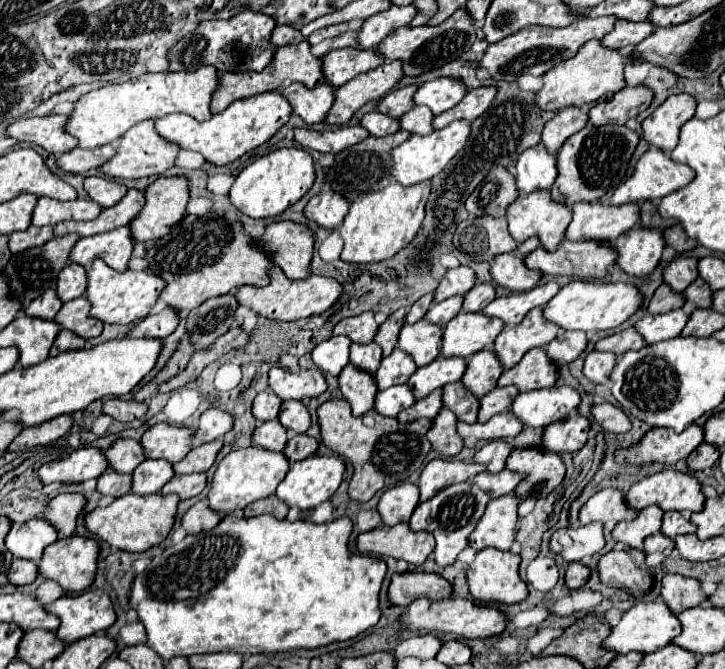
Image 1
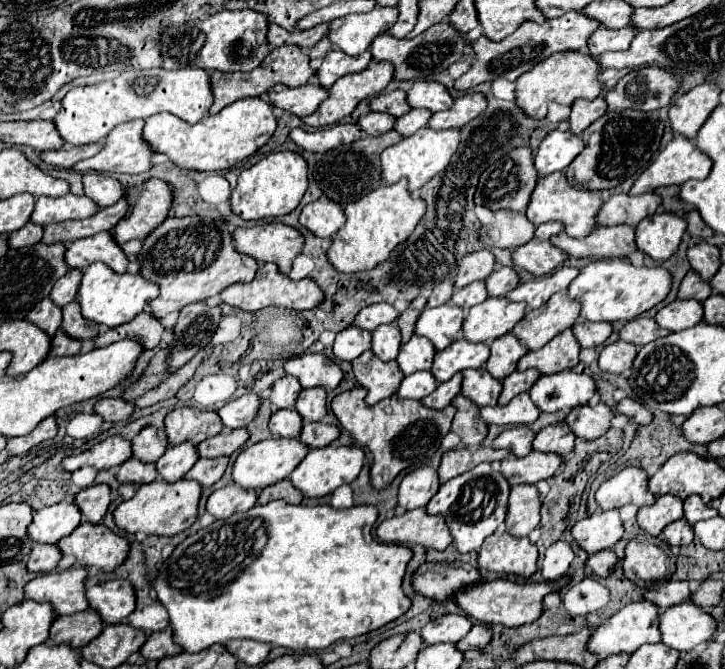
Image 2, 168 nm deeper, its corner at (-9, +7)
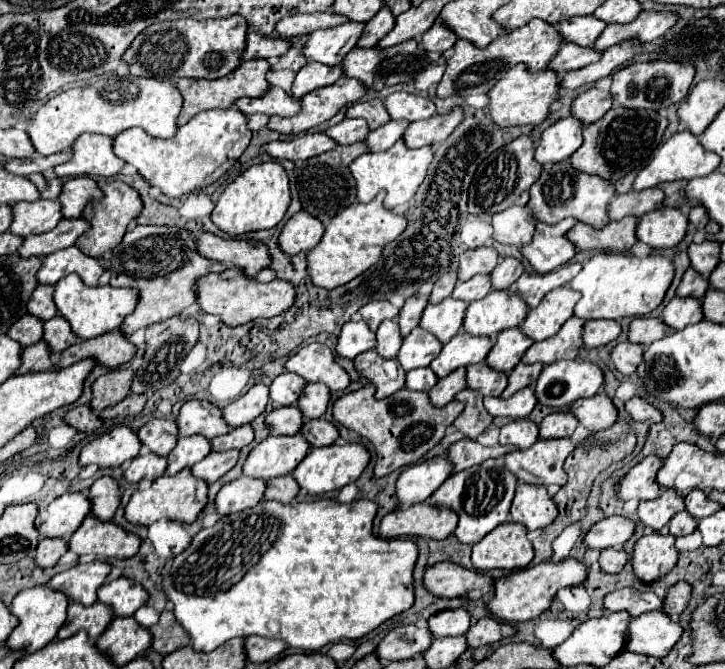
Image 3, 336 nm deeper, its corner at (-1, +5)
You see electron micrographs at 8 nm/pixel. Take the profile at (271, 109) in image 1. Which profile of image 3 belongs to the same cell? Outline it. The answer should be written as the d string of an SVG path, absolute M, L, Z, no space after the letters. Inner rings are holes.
M230 107L194 115L170 139L154 139L138 127L128 129L114 137L112 151L116 157L134 165L138 173L152 187L158 187L166 197L180 197L218 181L246 151L250 137L252 133L246 125L244 113Z

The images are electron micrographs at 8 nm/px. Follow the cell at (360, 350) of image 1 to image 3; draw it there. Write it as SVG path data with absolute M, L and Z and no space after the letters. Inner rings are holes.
M396 319L390 321L382 321L382 325L376 331L378 335L378 345L376 351L384 357L384 359L392 359L398 355L400 345L402 345L402 335L400 335L400 327Z

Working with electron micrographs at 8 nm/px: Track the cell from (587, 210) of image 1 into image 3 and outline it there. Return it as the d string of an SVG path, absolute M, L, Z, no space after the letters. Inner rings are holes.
M652 187L646 191L630 191L630 193L624 193L612 199L608 207L608 217L612 221L618 221L628 215L642 217L658 209L662 203L664 203L664 191L660 187Z

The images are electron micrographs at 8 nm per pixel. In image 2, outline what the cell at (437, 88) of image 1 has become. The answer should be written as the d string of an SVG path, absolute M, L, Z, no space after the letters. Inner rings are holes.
M416 81L408 91L408 103L412 107L424 107L432 113L446 111L454 103L454 97L438 81Z

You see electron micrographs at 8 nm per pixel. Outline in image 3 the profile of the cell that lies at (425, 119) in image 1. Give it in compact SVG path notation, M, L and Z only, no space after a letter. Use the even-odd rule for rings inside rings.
M388 121L386 125L370 131L368 139L364 143L366 143L370 153L386 151L388 147L392 147L402 137L406 127L408 127L408 121Z

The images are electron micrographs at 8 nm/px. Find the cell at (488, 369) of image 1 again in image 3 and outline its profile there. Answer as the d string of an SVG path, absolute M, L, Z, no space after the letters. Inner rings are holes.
M512 327L512 329L506 329L502 333L498 333L498 339L496 339L496 345L492 347L492 351L488 353L486 357L486 363L492 367L492 369L498 369L498 371L512 371L524 351L532 345L534 341L530 341L530 337L526 337L522 333L520 327Z

